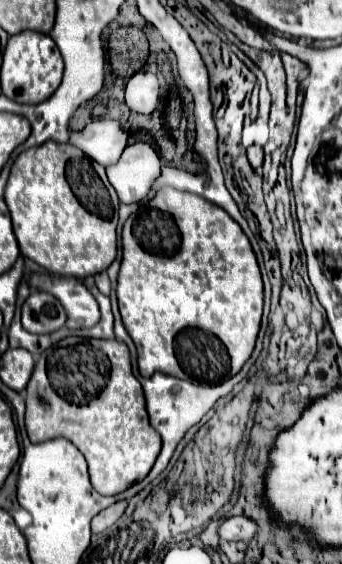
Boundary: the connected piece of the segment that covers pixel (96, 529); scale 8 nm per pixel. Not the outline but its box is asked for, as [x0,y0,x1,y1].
[91,500,127,534]

